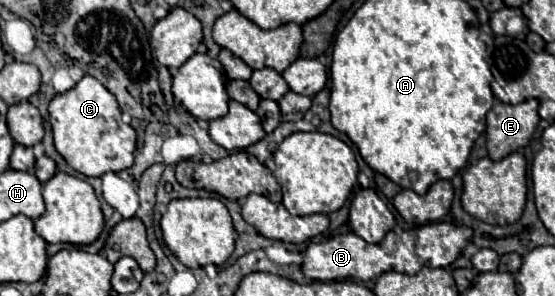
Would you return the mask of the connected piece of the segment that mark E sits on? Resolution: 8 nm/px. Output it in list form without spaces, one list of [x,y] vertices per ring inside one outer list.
[[[525,100],[517,106],[497,102],[487,114],[487,152],[491,160],[523,148],[539,124],[539,100]]]

